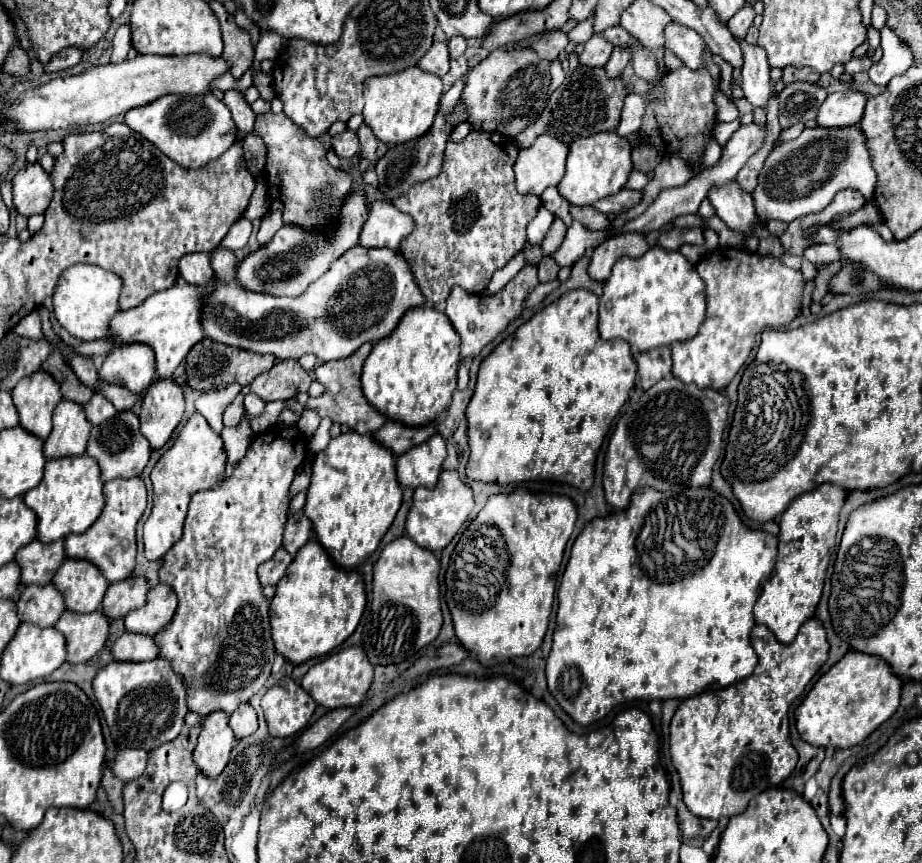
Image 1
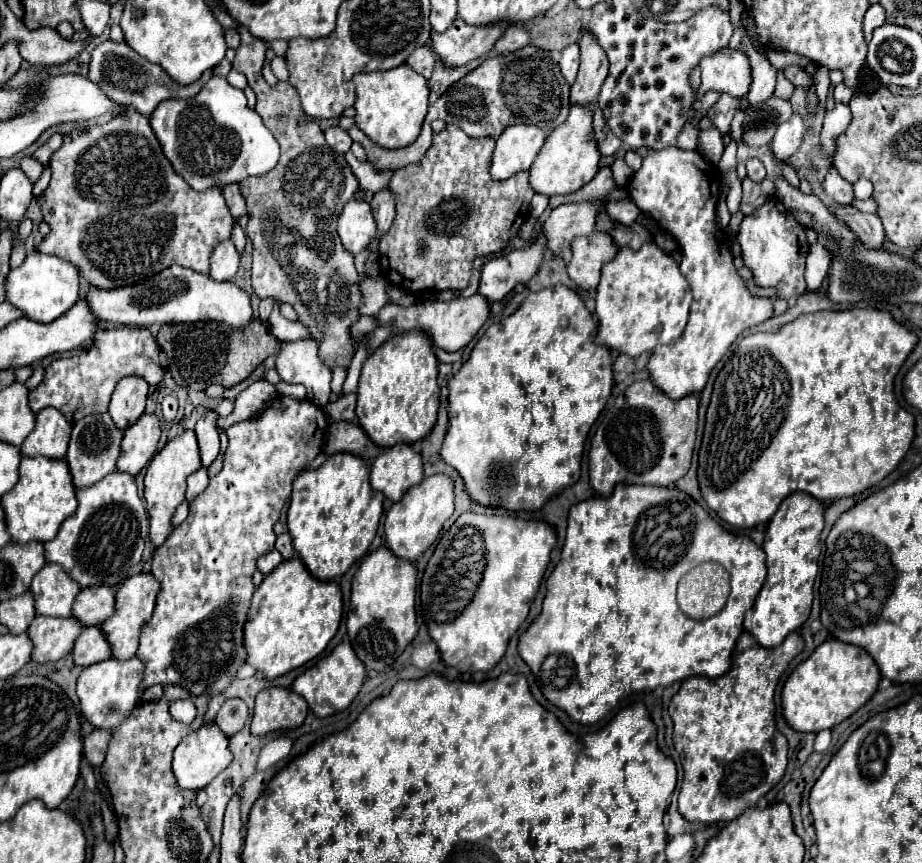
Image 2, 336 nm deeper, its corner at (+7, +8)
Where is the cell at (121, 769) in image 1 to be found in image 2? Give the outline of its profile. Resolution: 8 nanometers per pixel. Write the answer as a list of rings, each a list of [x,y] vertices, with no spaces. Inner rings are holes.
[[[92,730],[90,734],[84,736],[84,758],[94,768],[102,766],[108,750],[108,740],[110,740],[110,732],[104,730]]]

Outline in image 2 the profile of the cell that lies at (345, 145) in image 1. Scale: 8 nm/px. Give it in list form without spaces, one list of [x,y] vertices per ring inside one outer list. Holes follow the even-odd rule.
[[[340,126],[328,128],[328,130],[324,132],[324,136],[326,136],[328,146],[330,146],[332,150],[336,150],[336,152],[342,152],[342,154],[344,154],[344,152],[348,152],[350,146],[352,146],[352,138],[350,138],[348,132],[342,130]]]

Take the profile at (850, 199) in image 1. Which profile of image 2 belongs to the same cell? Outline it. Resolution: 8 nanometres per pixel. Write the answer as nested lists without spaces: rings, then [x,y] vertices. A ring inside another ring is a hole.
[[[832,168],[832,170],[826,174],[826,178],[824,178],[824,190],[826,190],[826,194],[828,194],[830,198],[834,198],[840,205],[850,204],[855,198],[853,184],[846,182],[846,180],[836,172],[836,168]]]

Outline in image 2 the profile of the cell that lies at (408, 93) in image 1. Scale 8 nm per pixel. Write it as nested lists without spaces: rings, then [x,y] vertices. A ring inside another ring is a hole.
[[[406,64],[386,72],[364,72],[354,76],[356,84],[356,126],[376,144],[384,148],[404,148],[412,144],[424,124],[428,110],[428,84],[426,78],[408,68]]]

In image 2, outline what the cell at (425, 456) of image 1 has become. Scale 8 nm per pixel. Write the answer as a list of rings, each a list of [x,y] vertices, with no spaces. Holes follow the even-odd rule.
[[[396,444],[384,450],[370,466],[370,484],[392,502],[398,502],[404,492],[422,482],[422,458],[408,444]]]

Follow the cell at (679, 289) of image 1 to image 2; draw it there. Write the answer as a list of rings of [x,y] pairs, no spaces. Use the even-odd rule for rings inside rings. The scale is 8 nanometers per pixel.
[[[654,242],[644,244],[636,252],[630,248],[620,248],[614,260],[602,266],[602,280],[596,290],[596,316],[598,316],[596,344],[600,340],[602,346],[628,354],[632,358],[640,356],[642,352],[652,352],[658,344],[670,344],[678,340],[686,328],[690,302],[692,302],[690,286],[682,276],[678,262],[670,254],[660,250]]]

